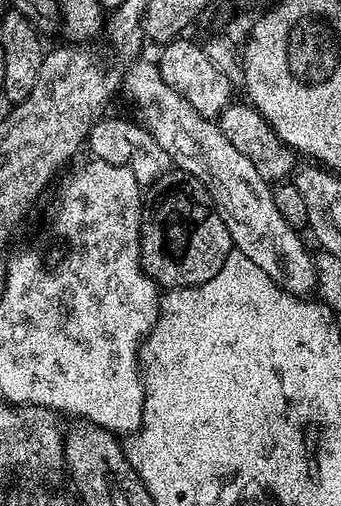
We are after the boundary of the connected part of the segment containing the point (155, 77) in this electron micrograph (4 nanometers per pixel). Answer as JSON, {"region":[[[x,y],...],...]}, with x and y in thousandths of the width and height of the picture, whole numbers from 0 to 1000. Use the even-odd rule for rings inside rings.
{"region":[[[402,123],[364,150],[358,190],[399,206],[408,243],[431,259],[440,275],[493,306],[496,318],[525,338],[557,344],[592,360],[610,377],[633,419],[663,439],[689,496],[721,502],[745,526],[780,534],[809,563],[853,585],[903,589],[927,573],[927,520],[918,500],[891,492],[880,466],[845,445],[839,429],[821,421],[809,395],[798,389],[789,358],[745,336],[745,320],[721,312],[663,281],[663,269],[625,239],[604,237],[581,217],[487,162],[475,162],[469,136],[455,125]]]}

